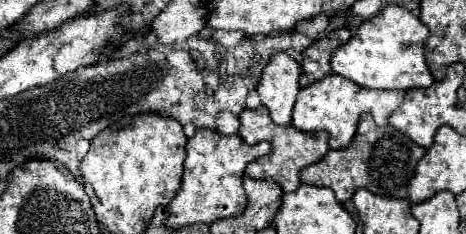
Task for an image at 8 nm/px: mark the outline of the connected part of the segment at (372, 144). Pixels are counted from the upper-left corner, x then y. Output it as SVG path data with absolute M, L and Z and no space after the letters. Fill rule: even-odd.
M365 114L361 116L353 142L345 150L329 150L323 160L301 170L299 178L303 184L309 184L309 186L331 188L341 204L351 200L351 196L359 188L367 188L369 192L377 196L407 200L407 184L415 174L415 166L419 158L423 156L425 156L423 146L417 146L403 132L397 132L389 124L379 128L373 122L371 114Z

